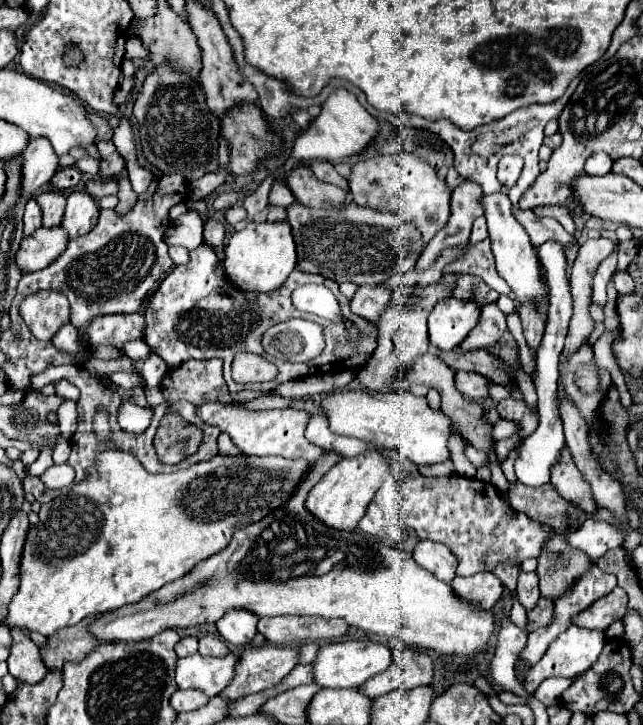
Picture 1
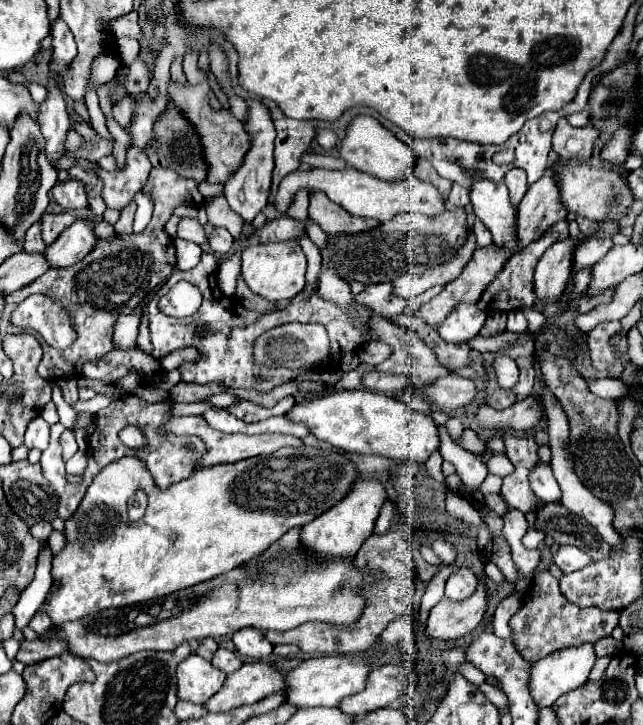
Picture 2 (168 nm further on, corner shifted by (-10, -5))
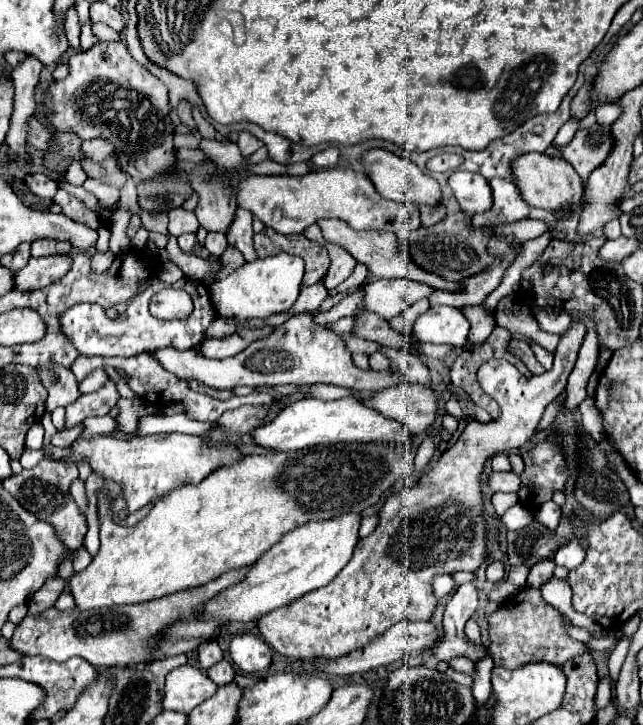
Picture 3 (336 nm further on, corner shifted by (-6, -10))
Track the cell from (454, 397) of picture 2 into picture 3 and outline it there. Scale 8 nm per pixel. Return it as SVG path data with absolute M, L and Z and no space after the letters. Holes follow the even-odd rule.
M398 383L384 391L378 391L374 399L366 401L368 407L374 407L384 417L400 421L414 433L422 433L438 417L440 393L430 385L420 383Z

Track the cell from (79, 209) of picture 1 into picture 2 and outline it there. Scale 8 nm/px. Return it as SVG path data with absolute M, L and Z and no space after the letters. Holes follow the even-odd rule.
M80 218L44 250L44 258L48 260L50 268L68 268L80 262L94 248L94 244L96 236L92 222Z

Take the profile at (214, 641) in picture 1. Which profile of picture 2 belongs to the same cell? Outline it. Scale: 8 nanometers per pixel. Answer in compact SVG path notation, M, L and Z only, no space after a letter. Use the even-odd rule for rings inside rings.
M218 648L216 654L214 654L214 658L212 658L212 664L216 668L220 668L222 672L230 674L230 672L234 672L234 670L238 670L242 666L242 660L234 652L230 652L226 648Z

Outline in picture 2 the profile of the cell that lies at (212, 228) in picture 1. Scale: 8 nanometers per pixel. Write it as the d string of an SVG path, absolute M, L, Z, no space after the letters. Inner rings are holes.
M216 228L210 236L208 236L208 244L210 244L210 250L214 254L228 254L232 250L232 236L222 230L222 228Z

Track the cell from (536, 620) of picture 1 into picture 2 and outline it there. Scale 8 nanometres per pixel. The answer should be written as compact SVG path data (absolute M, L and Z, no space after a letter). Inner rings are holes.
M544 572L532 580L528 592L524 594L522 608L512 616L512 642L524 660L536 662L556 650L580 646L584 642L594 644L596 640L610 636L618 626L618 616L618 610L604 612L598 608L578 608L576 604L570 604L560 594L558 580L550 572Z

